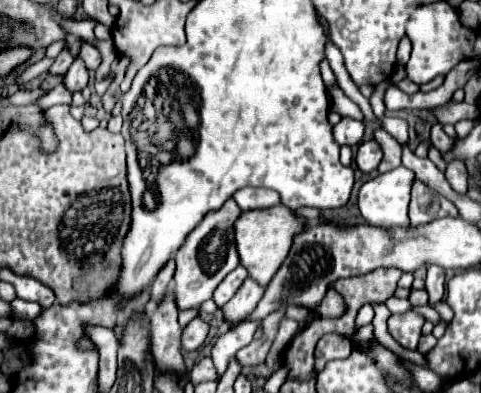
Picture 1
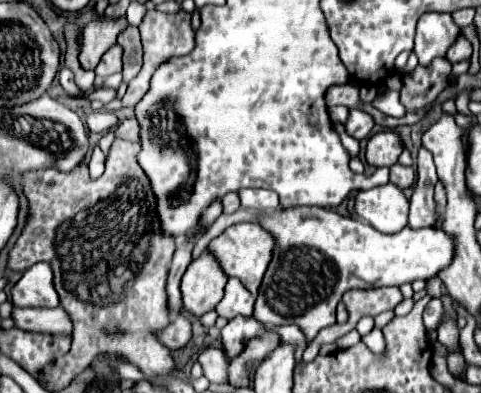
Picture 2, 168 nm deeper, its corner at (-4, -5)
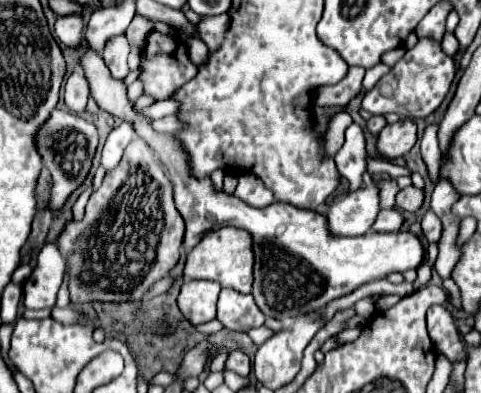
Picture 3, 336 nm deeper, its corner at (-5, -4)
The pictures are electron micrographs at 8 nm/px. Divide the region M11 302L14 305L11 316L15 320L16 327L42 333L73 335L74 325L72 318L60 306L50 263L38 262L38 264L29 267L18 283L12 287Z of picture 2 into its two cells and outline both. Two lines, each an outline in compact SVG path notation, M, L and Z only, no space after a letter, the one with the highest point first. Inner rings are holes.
M38 262L29 267L12 287L11 302L19 308L53 308L60 306L50 263Z
M61 306L53 308L14 307L11 316L15 320L15 326L21 329L67 336L73 335L72 318Z

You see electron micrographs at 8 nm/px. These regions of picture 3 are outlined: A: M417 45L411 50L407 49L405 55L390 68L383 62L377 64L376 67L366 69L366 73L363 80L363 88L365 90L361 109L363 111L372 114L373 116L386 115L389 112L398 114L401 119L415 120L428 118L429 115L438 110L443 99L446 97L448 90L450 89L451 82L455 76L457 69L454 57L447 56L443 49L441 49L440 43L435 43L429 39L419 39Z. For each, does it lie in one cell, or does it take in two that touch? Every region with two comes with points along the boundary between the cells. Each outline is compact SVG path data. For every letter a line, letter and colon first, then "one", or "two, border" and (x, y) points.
A: two, border (391, 70), (377, 82), (365, 92)

